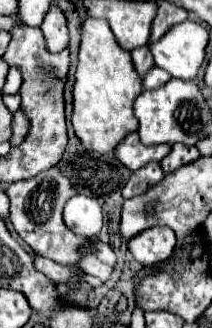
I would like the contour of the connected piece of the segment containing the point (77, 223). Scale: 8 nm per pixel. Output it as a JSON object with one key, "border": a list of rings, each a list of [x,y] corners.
{"border":[[[76,195],[70,199],[64,207],[64,221],[68,229],[72,229],[76,235],[84,237],[96,237],[102,229],[102,209],[96,199],[86,195]]]}

